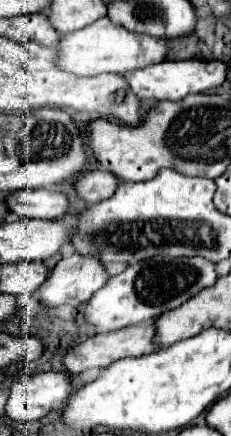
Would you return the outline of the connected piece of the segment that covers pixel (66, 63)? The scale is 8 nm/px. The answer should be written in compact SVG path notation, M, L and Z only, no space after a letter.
M107 17L91 23L85 29L79 29L71 35L65 35L59 41L59 65L65 71L75 73L77 77L93 77L99 73L127 73L151 63L161 63L167 59L173 47L171 39L155 39L153 35L143 35L137 31L127 31L111 23Z

